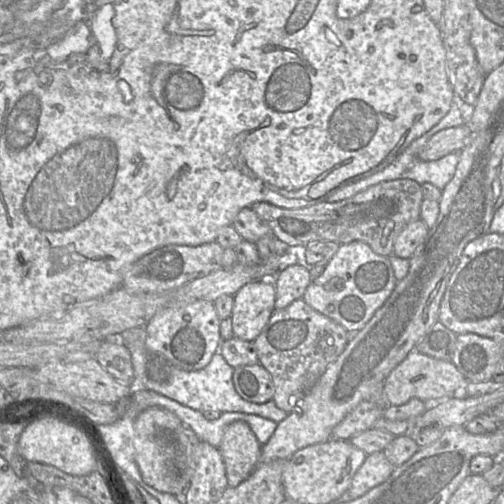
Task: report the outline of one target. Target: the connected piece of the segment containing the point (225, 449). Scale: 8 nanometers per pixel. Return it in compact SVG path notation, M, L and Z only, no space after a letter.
M244 421L229 424L223 435L221 452L229 487L243 482L260 463L262 445Z

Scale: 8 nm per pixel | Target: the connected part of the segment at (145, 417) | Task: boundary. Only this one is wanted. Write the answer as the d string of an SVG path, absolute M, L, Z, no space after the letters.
M161 407L145 409L134 421L135 462L144 482L157 491L175 496L183 496L186 490L186 479L176 471L174 466L173 437L182 426L185 425L174 413Z

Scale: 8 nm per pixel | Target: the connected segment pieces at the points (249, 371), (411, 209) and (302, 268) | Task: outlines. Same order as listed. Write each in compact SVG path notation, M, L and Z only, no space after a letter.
M259 362L234 368L233 384L237 393L249 402L262 404L273 399L273 379Z
M412 179L381 182L340 202L323 202L304 208L286 209L268 202L255 202L252 210L267 222L279 241L291 248L302 248L316 241L347 244L352 241L366 243L376 254L389 257L398 234L411 222L420 219L423 201L421 186Z
M305 263L284 265L273 278L276 290L275 309L283 309L301 299L311 282L309 267Z

